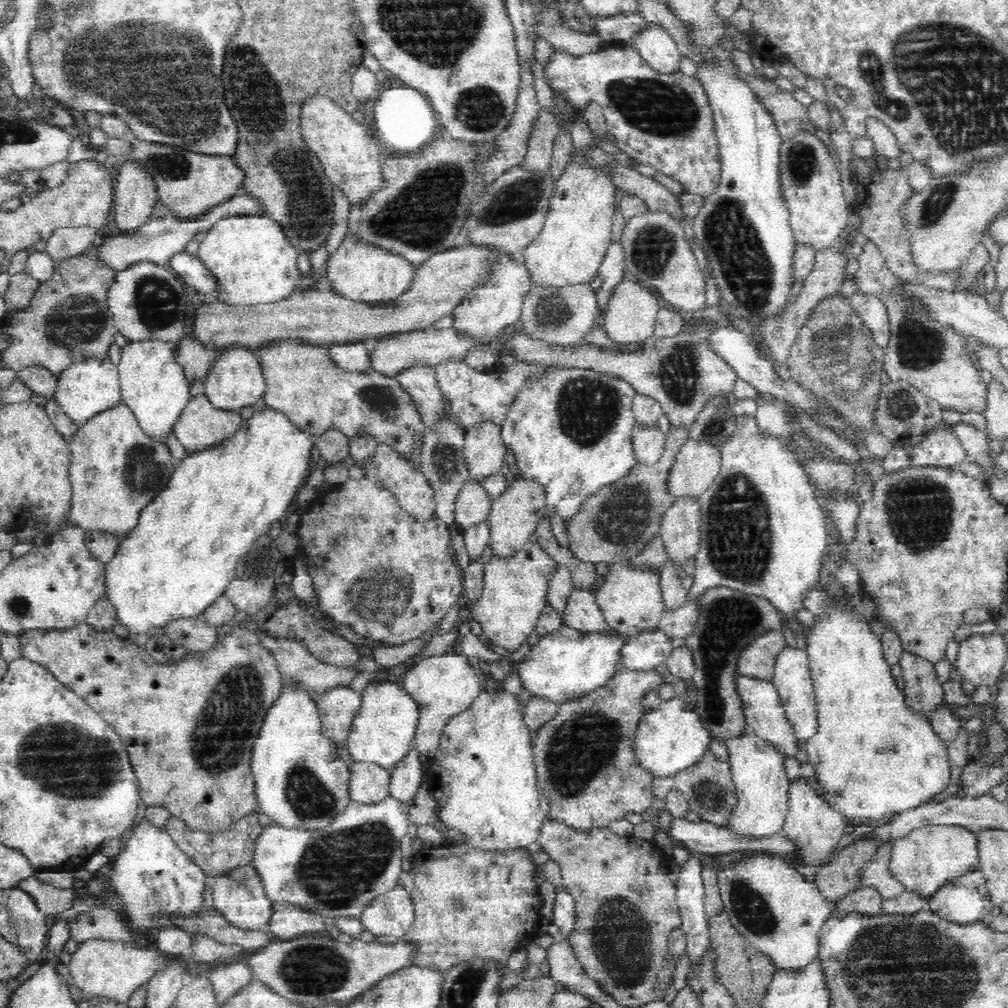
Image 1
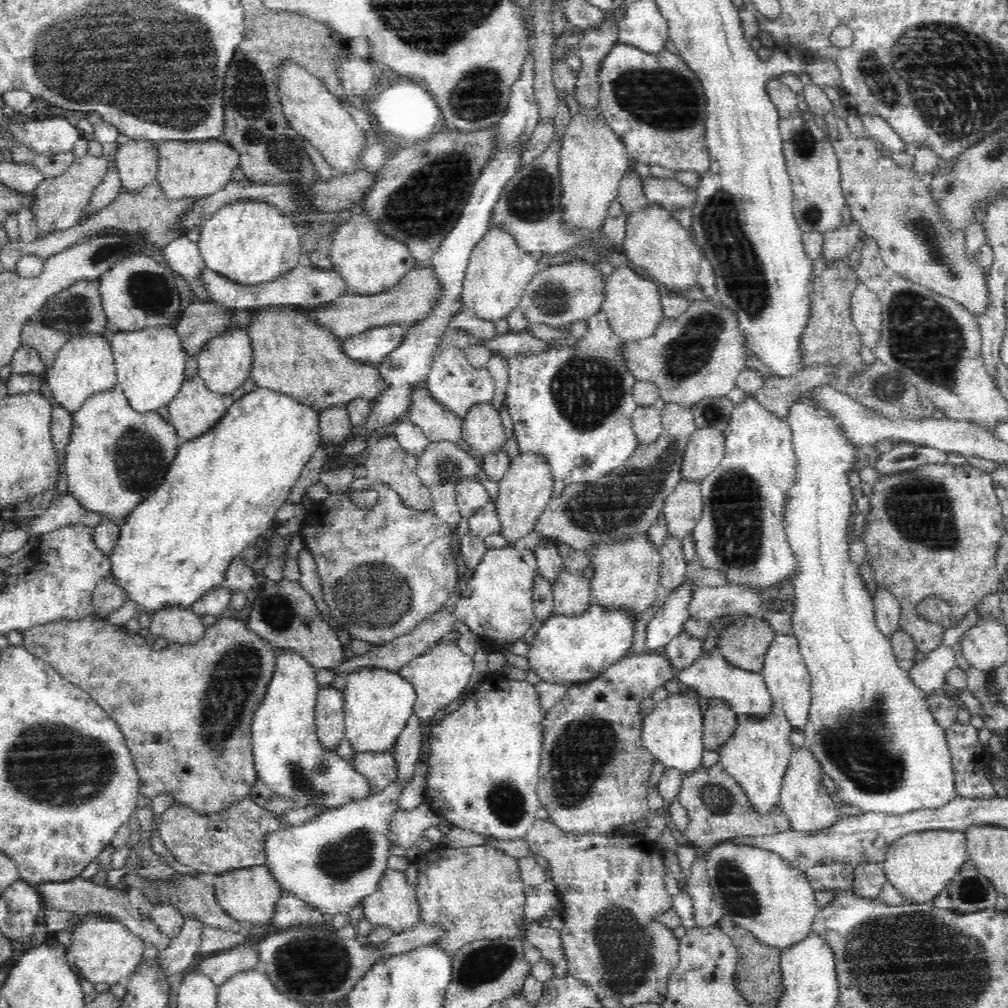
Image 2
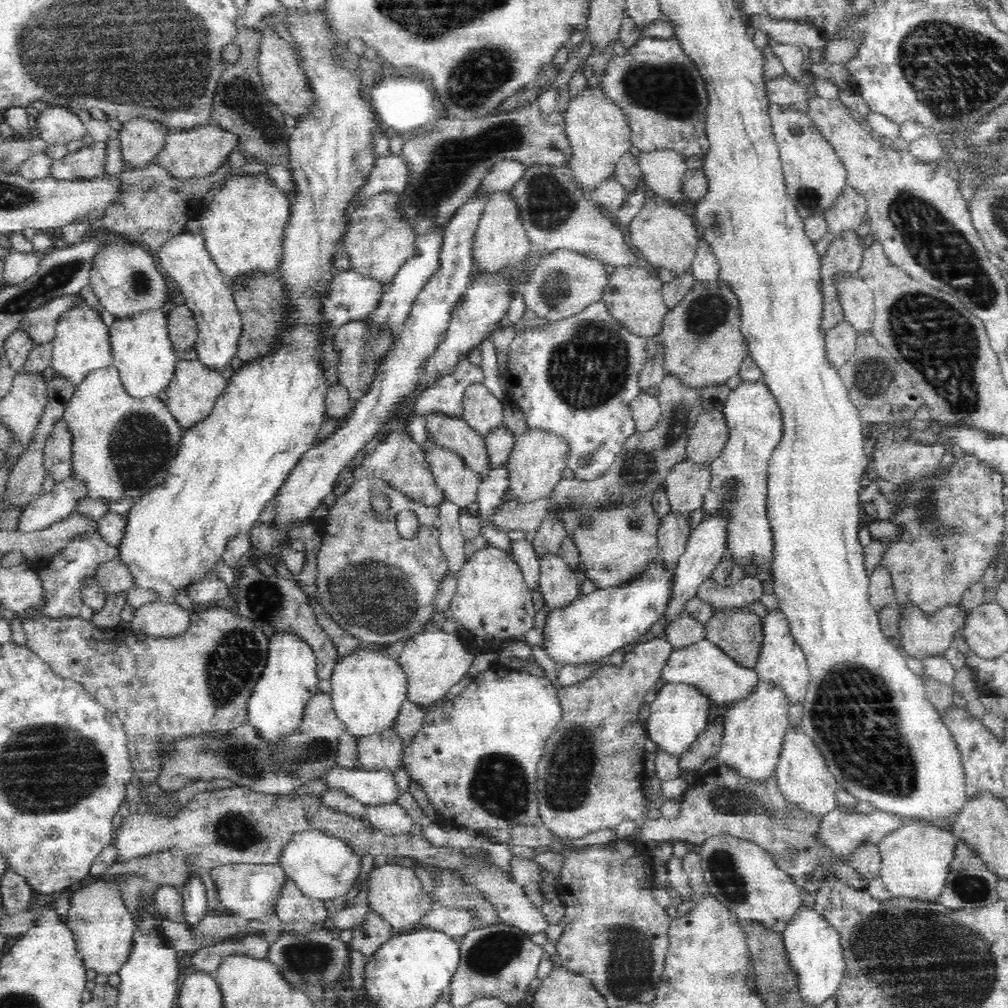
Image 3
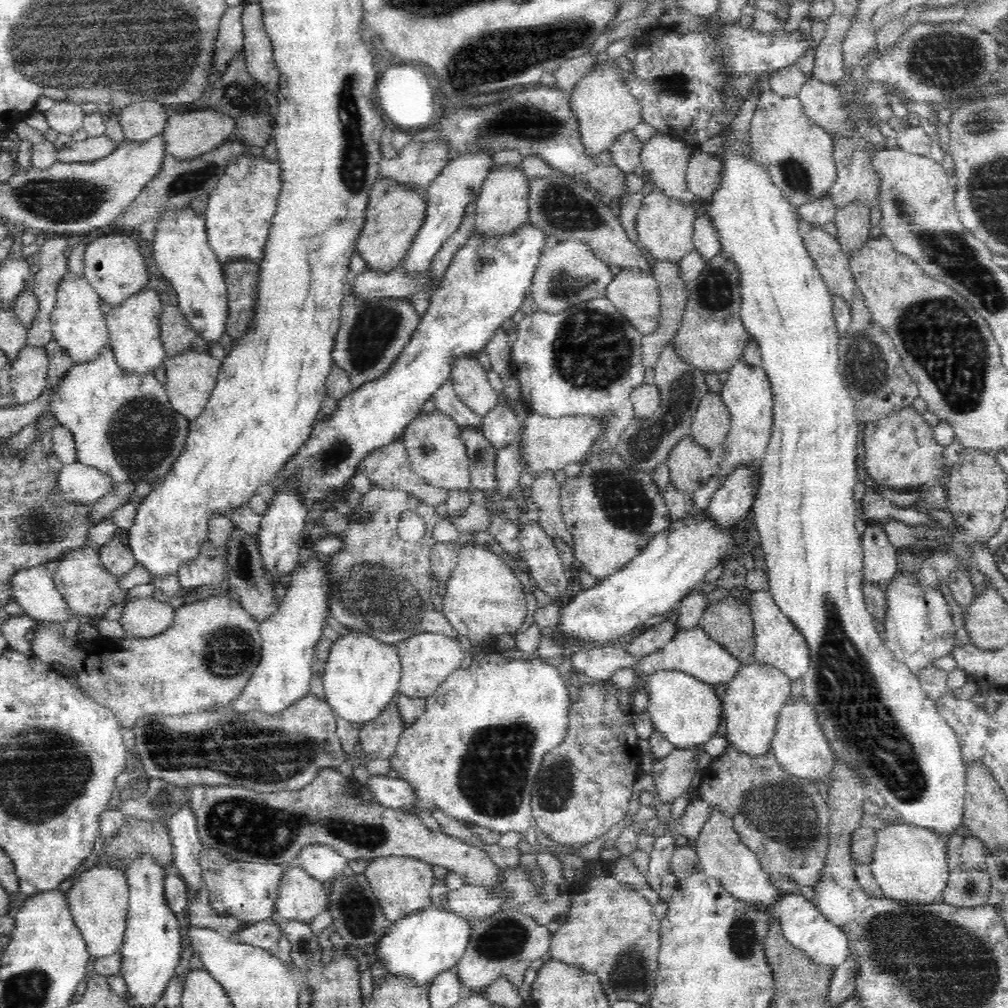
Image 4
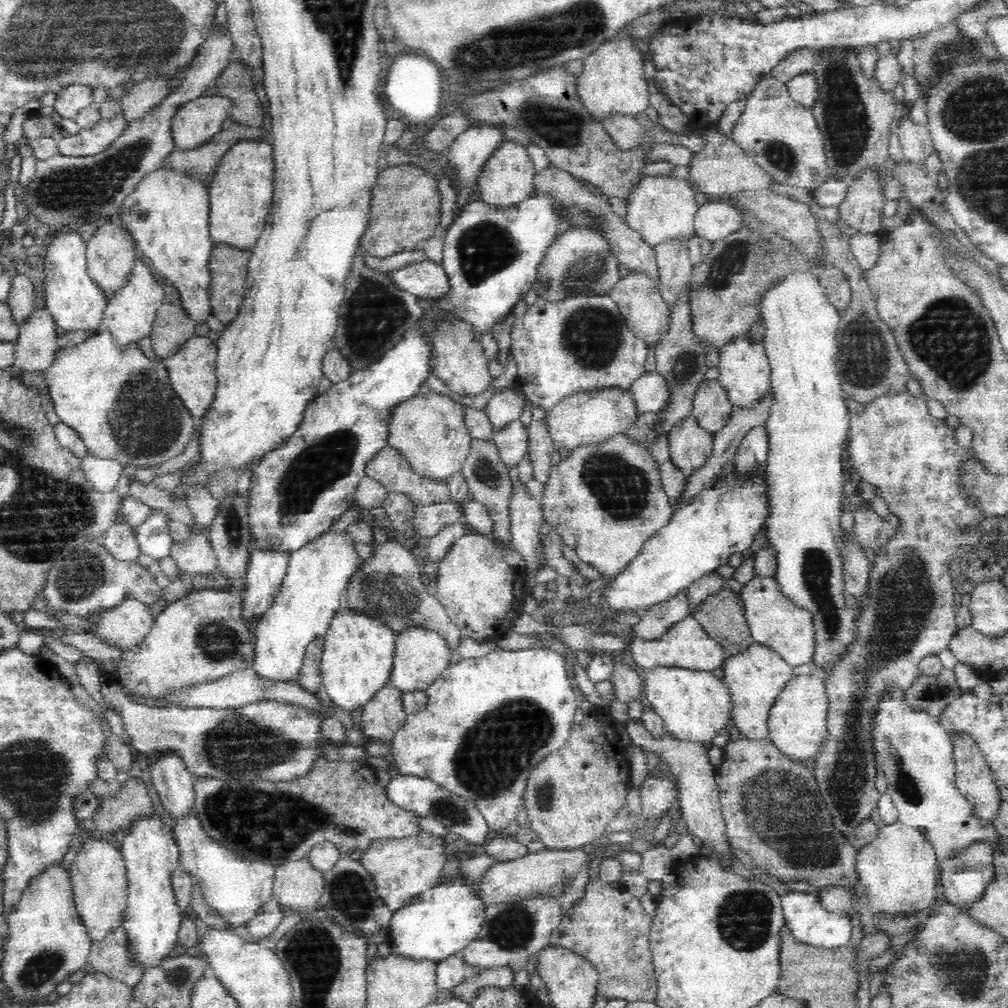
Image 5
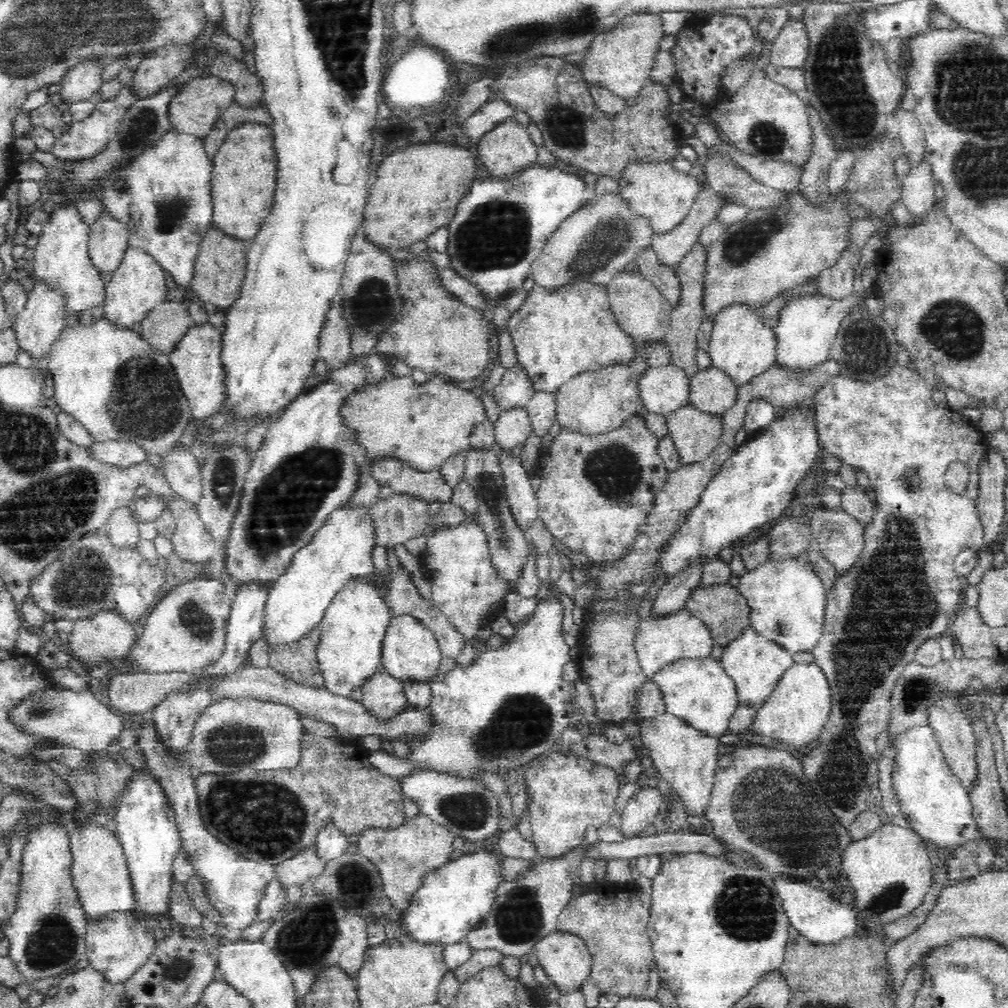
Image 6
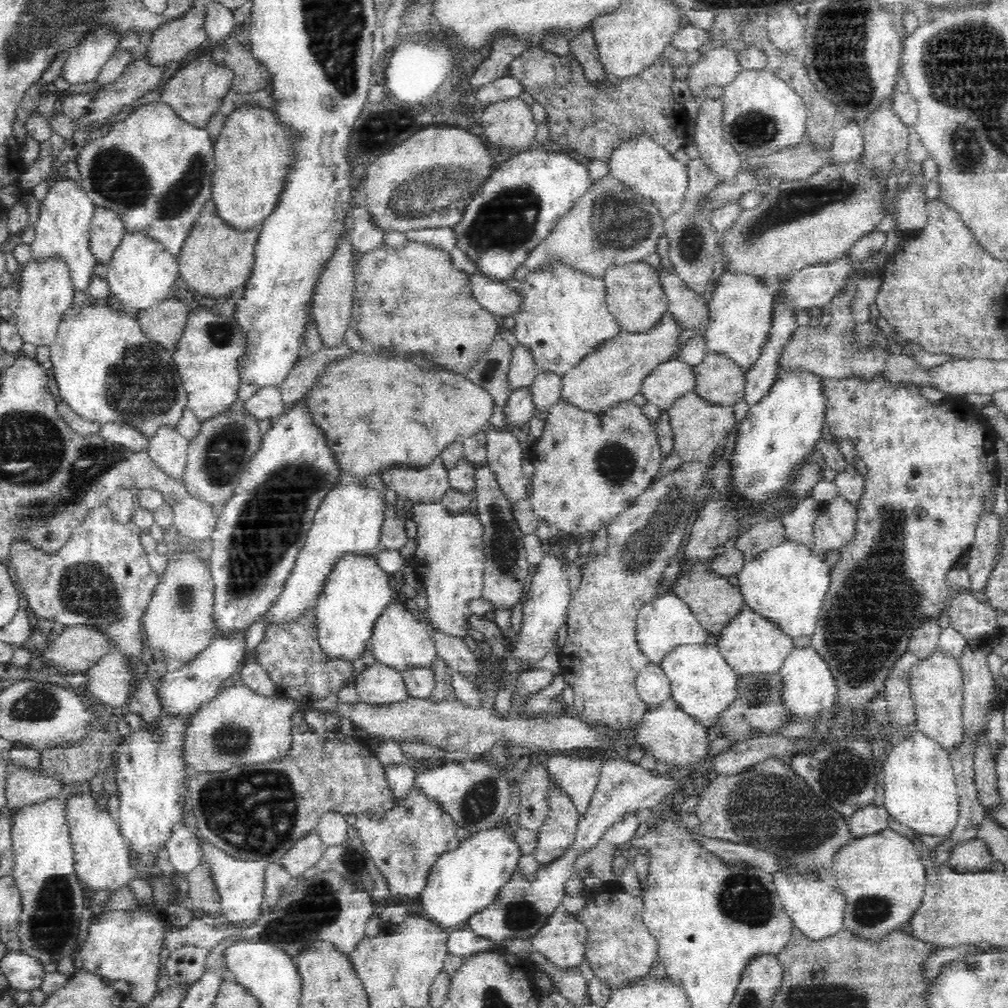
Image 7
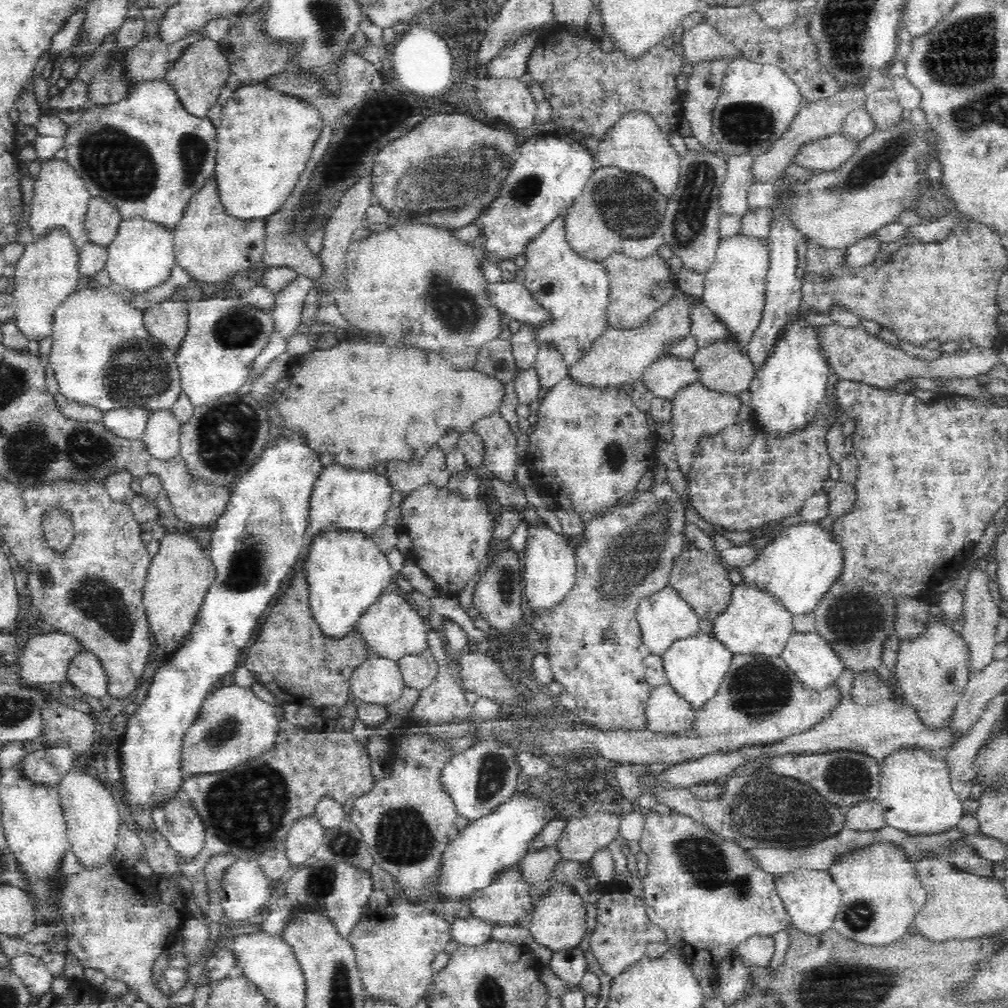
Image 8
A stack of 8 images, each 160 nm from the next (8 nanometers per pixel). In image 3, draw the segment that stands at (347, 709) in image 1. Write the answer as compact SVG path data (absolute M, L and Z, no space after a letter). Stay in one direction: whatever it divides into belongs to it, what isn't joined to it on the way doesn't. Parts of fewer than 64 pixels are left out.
M319 692L304 706L300 726L286 737L260 737L260 732L246 721L226 732L207 730L174 738L157 754L157 785L167 792L176 792L190 782L230 780L259 794L276 797L292 794L324 777L326 770L337 764L339 738L345 731L345 725L334 711L332 697Z

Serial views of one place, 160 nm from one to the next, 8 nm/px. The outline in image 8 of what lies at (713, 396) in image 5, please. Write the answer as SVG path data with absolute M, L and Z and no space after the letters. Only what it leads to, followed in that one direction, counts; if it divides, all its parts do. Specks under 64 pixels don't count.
M729 341L698 347L692 359L700 382L717 391L734 394L746 391L757 371L750 355Z

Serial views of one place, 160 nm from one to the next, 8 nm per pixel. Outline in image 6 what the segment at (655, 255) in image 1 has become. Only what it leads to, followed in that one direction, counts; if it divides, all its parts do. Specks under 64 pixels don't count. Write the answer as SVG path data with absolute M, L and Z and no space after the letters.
M633 159L624 168L619 180L620 196L643 216L650 219L656 234L673 230L682 222L701 188L696 178L677 170L671 161L644 161Z

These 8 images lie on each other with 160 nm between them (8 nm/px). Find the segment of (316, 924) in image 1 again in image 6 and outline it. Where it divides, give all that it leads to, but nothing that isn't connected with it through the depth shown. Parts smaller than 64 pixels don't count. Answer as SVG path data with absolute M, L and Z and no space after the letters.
M314 844L305 847L292 858L274 865L275 876L286 888L290 885L303 885L305 882L314 880L323 871L326 863L327 860L320 858L320 855L316 853Z

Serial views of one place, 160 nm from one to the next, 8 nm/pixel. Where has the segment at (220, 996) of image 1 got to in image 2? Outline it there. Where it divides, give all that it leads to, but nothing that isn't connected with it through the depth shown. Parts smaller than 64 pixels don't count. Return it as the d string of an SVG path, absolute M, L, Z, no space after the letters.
M233 946L208 955L197 968L219 987L235 972L260 967L259 950L254 946Z

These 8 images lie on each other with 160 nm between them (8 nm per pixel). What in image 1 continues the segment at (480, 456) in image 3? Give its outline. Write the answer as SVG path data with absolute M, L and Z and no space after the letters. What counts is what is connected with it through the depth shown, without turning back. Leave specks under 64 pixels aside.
M432 366L412 367L396 374L396 379L410 395L424 430L432 428L445 416L444 398Z

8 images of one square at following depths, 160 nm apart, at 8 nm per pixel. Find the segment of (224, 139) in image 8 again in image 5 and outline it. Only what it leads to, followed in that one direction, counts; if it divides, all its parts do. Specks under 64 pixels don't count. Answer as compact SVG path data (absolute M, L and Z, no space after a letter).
M270 138L240 139L222 155L216 172L210 182L210 235L214 245L224 243L239 247L241 250L252 250L261 236L264 225L270 215L274 190L273 146Z

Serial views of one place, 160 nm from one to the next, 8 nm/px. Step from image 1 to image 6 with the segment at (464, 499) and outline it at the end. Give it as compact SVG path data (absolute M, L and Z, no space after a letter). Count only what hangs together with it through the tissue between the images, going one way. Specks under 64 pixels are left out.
M393 372L379 381L365 382L356 387L341 402L339 415L343 425L353 434L354 444L364 451L364 468L386 458L395 458L417 471L440 469L456 452L464 448L470 449L469 438L475 426L487 419L482 400L471 389L462 390L456 382L440 375L428 377L426 382L418 384L410 376L397 376Z

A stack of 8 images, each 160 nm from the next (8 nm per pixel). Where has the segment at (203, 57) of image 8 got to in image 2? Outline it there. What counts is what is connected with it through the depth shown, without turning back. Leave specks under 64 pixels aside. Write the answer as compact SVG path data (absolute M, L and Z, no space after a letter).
M222 138L204 140L163 140L159 141L160 158L158 160L157 182L171 200L178 198L197 198L197 200L216 194L233 180L233 173L239 168L239 152Z

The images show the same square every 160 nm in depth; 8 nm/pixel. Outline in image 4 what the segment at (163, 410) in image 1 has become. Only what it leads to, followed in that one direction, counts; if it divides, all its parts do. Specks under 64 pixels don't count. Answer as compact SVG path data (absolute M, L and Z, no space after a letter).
M146 285L136 294L124 299L116 308L112 308L105 318L109 330L109 344L116 355L116 361L127 371L145 373L162 366L167 358L159 335L162 302L158 292Z

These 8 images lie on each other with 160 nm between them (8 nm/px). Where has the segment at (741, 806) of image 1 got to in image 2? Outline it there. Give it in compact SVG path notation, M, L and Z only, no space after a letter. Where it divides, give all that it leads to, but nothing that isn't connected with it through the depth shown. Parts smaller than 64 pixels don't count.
M772 705L766 714L738 715L736 730L720 747L719 763L744 788L760 813L767 813L780 802L782 779L793 751L790 740L793 729L784 710Z

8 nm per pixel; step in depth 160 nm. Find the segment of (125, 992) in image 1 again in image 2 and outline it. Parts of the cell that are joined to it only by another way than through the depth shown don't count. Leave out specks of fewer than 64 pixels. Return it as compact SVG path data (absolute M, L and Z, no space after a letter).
M96 911L79 914L79 921L72 929L72 943L67 954L84 978L92 984L116 984L133 973L144 953L143 940L135 936L122 921L112 915Z

